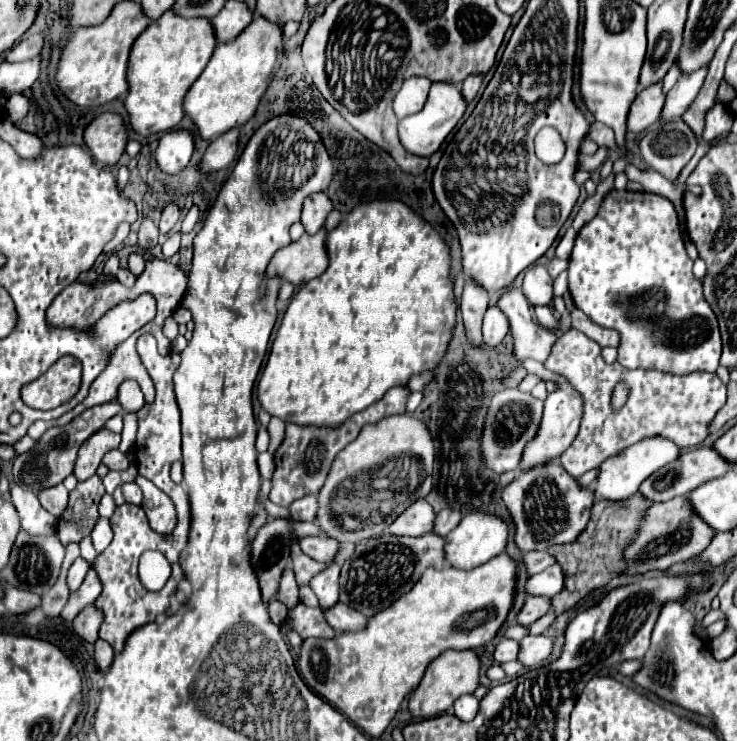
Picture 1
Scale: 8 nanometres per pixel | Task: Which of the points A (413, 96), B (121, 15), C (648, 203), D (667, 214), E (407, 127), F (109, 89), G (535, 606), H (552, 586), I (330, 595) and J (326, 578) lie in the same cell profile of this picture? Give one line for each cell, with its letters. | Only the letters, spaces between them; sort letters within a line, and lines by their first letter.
A
B F
C D
E
G
H
I J

